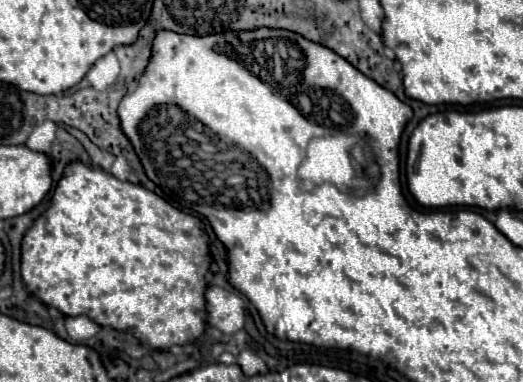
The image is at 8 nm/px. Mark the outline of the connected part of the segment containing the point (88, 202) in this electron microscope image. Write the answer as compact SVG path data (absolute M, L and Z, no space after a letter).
M71 161L63 169L63 175L61 175L59 183L53 189L51 205L33 221L33 227L29 227L27 233L21 239L21 277L23 277L23 283L27 285L27 289L37 299L41 299L47 305L53 305L63 315L87 315L97 325L107 325L107 327L113 327L117 331L133 329L137 333L137 339L143 345L149 345L151 349L169 349L175 343L177 345L191 343L203 333L205 317L207 317L207 311L205 311L205 289L207 289L205 273L209 269L209 265L207 265L209 247L207 247L207 235L199 227L199 223L201 221L197 217L187 215L187 213L171 207L167 201L163 201L153 191L145 189L143 185L133 185L129 181L119 181L103 169L89 167L81 161Z

